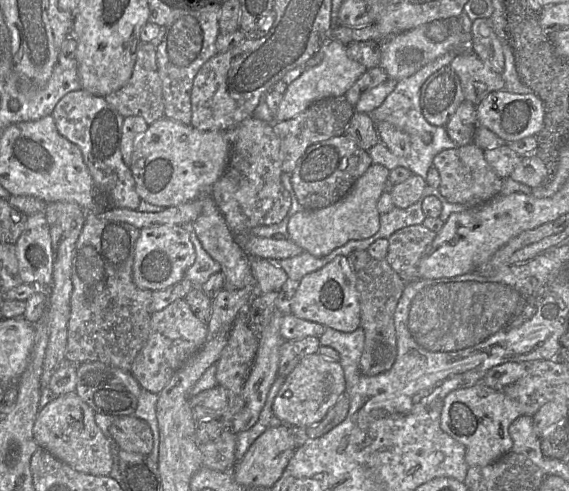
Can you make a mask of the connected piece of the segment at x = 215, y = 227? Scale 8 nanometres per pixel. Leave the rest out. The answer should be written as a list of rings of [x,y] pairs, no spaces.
[[[206,193],[200,198],[203,201],[203,209],[192,224],[206,252],[220,264],[220,272],[225,279],[224,288],[227,290],[238,290],[248,285],[255,285],[255,279],[250,269],[251,258],[235,242],[234,234],[228,227],[210,193]]]

